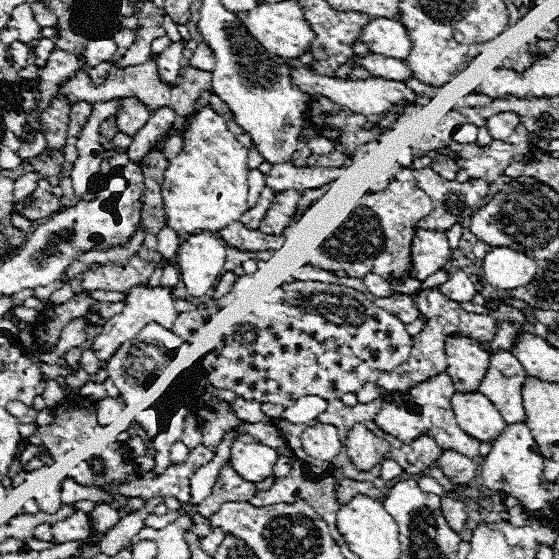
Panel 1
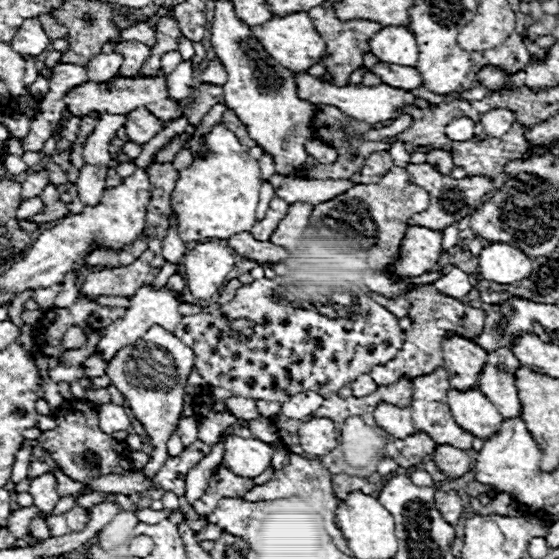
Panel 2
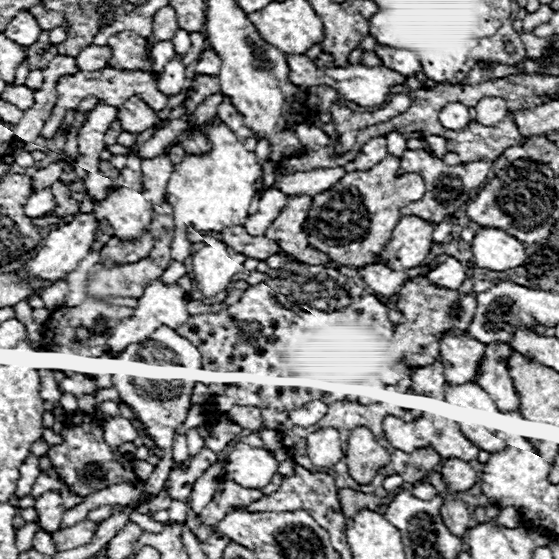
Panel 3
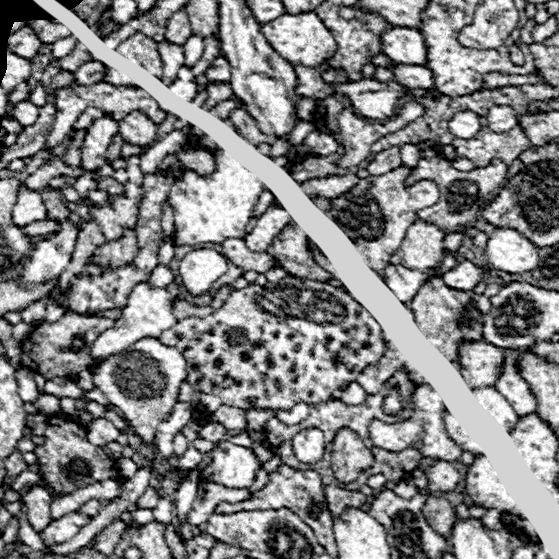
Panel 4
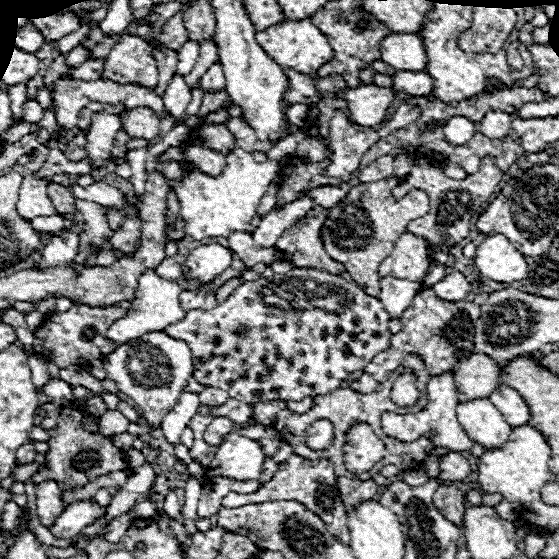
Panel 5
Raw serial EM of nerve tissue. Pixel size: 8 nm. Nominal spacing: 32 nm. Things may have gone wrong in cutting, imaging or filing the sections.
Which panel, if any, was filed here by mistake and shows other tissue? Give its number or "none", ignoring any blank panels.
none

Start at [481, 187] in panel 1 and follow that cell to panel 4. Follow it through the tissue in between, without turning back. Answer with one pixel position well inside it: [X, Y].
[462, 194]

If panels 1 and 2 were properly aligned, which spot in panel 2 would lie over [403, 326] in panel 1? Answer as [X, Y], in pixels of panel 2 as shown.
[398, 320]

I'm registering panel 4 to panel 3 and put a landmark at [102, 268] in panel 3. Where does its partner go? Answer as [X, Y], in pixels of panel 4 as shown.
[85, 279]

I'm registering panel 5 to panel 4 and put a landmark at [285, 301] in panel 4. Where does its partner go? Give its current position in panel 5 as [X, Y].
[293, 294]

